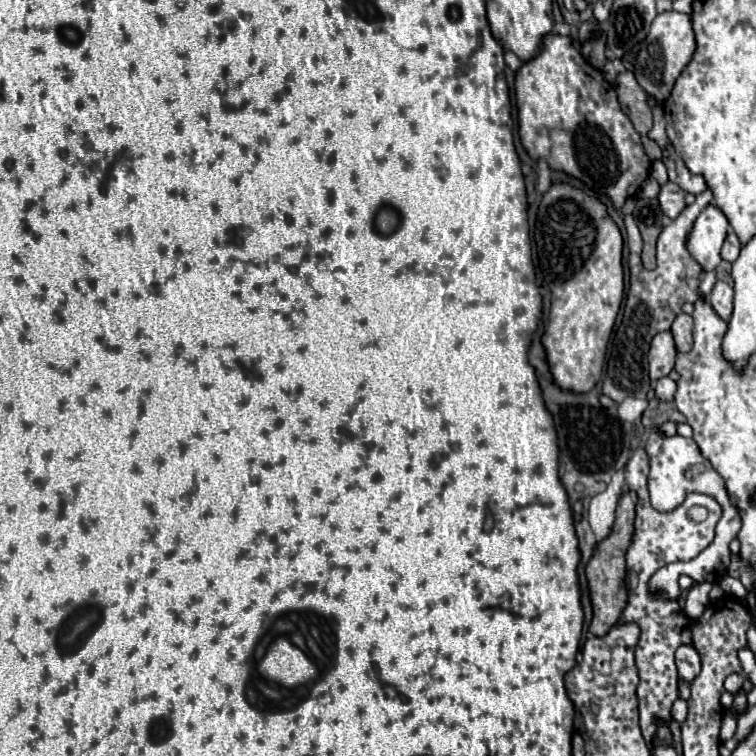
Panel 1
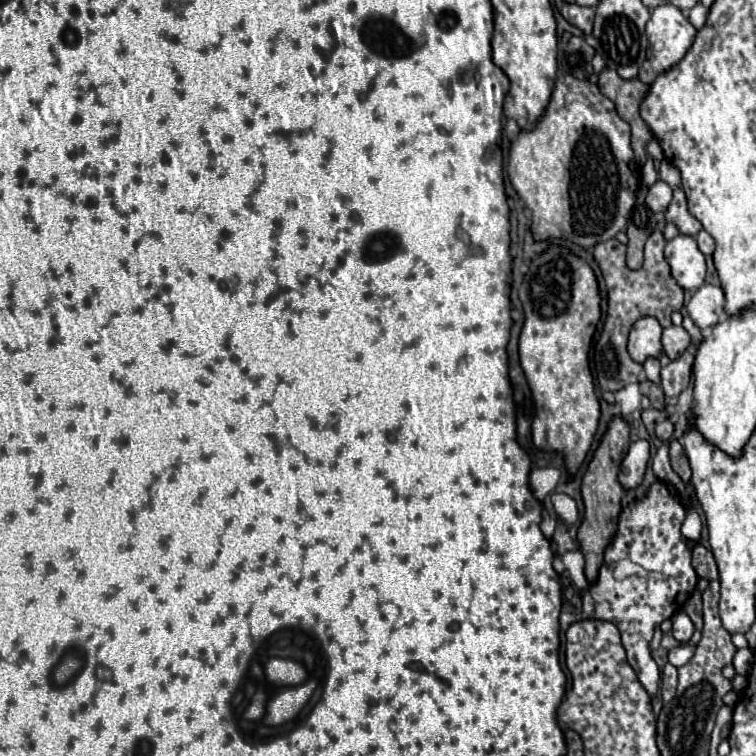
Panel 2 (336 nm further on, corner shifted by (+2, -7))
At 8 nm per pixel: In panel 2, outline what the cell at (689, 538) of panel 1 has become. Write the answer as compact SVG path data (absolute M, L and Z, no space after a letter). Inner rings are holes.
M636 439L630 443L626 457L620 463L620 483L622 487L630 489L642 483L646 465L650 459L650 445L646 439Z

